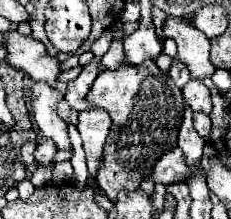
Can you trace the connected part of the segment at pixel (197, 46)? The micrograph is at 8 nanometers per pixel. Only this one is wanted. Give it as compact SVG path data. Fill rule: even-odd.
M166 17L162 27L164 37L170 37L178 45L178 59L190 69L192 77L200 81L212 77L214 65L210 63L210 39L186 23L182 17Z

